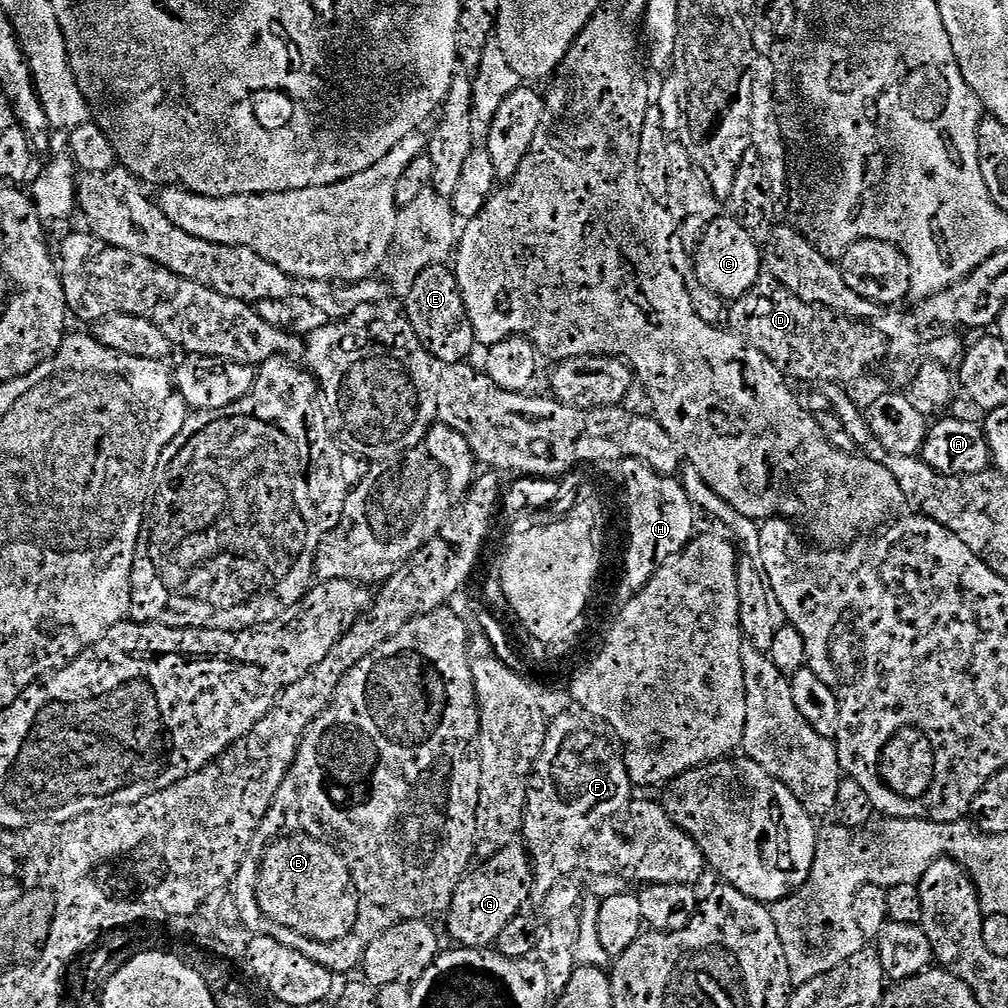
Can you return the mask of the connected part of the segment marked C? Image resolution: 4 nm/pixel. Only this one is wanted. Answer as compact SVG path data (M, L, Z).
M717 218L707 225L704 237L700 240L700 249L694 252L695 283L706 286L706 290L714 290L725 300L731 302L742 298L762 275L762 248L755 240L753 233L742 227L735 218Z

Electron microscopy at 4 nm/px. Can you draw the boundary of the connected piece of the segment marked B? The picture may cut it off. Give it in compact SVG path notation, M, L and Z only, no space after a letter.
M284 834L271 841L260 864L260 877L256 880L256 904L260 912L277 929L297 932L311 940L325 944L338 938L346 938L354 930L358 918L358 890L346 862L326 842L315 840L303 834Z

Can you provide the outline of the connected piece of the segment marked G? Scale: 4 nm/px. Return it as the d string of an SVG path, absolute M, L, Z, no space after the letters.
M523 843L508 844L498 854L477 863L454 890L446 919L448 936L453 945L461 948L491 949L502 930L525 911L528 899L534 896L532 859Z

